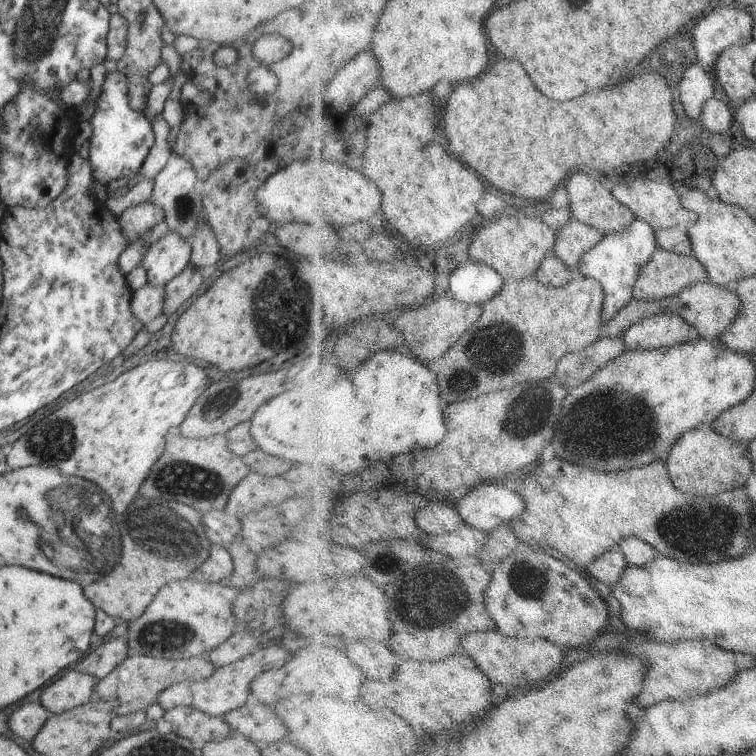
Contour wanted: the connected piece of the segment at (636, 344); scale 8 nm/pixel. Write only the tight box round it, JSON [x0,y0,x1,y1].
[624,311,700,351]

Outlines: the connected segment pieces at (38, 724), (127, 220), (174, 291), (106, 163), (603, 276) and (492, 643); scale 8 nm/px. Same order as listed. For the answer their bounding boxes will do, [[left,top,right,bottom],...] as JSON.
[[8,702,50,744],[119,200,164,242],[161,264,204,316],[86,71,154,185],[580,219,659,330],[463,628,564,688]]

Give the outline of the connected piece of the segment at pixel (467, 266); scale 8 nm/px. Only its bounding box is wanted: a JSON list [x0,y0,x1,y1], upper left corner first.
[449,259,506,305]

